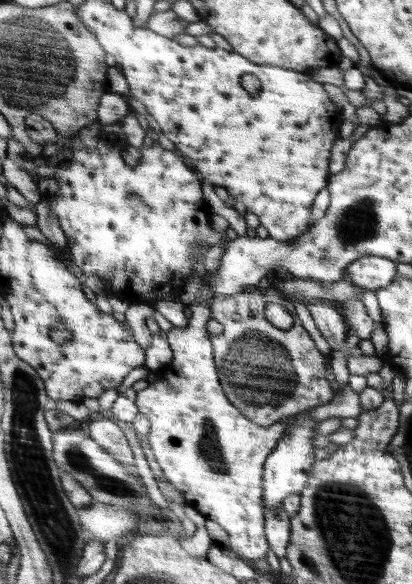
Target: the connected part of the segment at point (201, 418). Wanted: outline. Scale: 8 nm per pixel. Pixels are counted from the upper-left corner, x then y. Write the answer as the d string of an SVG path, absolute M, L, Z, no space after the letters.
M195 304L190 308L192 313L187 326L183 328L173 326L169 332L164 333L172 350L172 361L152 371L159 375L158 381L149 383L145 390L137 394L136 406L151 424L147 439L153 450L153 457L159 463L167 481L171 481L181 492L187 507L199 509L203 517L219 523L229 537L227 547L239 557L250 562L265 559L270 549L265 532L265 507L262 503L263 466L267 456L275 450L283 435L286 435L288 423L292 423L298 417L310 415L318 423L333 417L357 418L362 413L360 394L355 393L347 384L340 393L336 393L331 403L303 411L270 427L255 424L243 416L225 395L223 375L219 375L219 363L214 363L215 339L211 339L211 334L208 334L205 326L211 319L211 311L208 306L201 304Z

